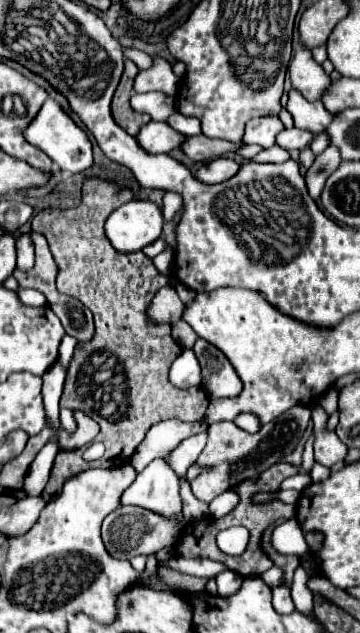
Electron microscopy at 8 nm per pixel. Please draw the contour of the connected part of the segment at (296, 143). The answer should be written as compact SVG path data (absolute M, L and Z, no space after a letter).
M283 129L279 135L277 135L277 145L291 151L291 149L303 149L311 143L313 135L309 131L299 131L299 129Z

